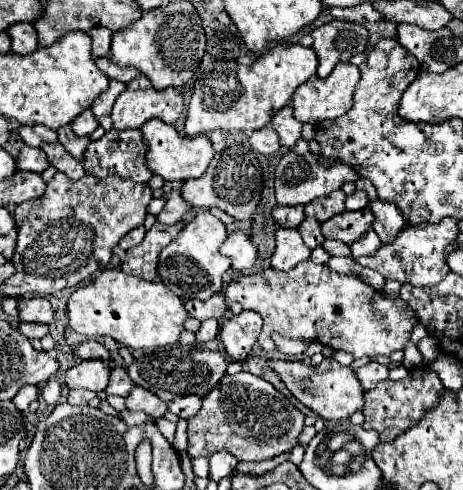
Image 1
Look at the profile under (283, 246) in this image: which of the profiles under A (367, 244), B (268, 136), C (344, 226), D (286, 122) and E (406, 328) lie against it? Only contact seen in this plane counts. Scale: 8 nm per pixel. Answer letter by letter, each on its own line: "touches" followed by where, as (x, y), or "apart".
A: apart
B: apart
C: apart
D: apart
E: touches (291, 267)

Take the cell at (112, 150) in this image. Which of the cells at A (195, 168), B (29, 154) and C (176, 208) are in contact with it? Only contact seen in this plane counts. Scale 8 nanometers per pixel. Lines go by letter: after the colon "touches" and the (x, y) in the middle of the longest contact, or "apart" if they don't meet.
A: touches (145, 152)
B: apart
C: apart

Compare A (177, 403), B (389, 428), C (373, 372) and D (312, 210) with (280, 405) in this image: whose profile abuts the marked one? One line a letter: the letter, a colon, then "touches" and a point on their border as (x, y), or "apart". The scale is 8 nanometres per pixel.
A: touches (198, 410)
B: apart
C: apart
D: apart

